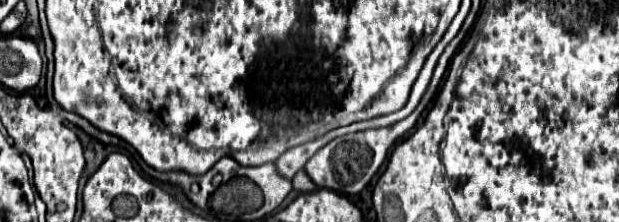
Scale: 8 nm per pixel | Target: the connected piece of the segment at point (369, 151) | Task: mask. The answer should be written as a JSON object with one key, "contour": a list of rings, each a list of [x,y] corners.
{"contour":[[[417,107],[407,119],[391,125],[391,127],[381,127],[381,129],[367,129],[367,131],[359,131],[353,135],[343,135],[333,139],[329,145],[325,145],[323,149],[319,149],[305,165],[305,173],[309,175],[309,179],[317,185],[317,187],[327,187],[333,189],[337,193],[343,195],[355,195],[359,193],[369,181],[371,177],[379,171],[379,167],[383,165],[389,149],[397,143],[397,139],[401,139],[407,131],[411,131],[411,127],[415,125],[417,117],[421,115],[421,107]]]}

